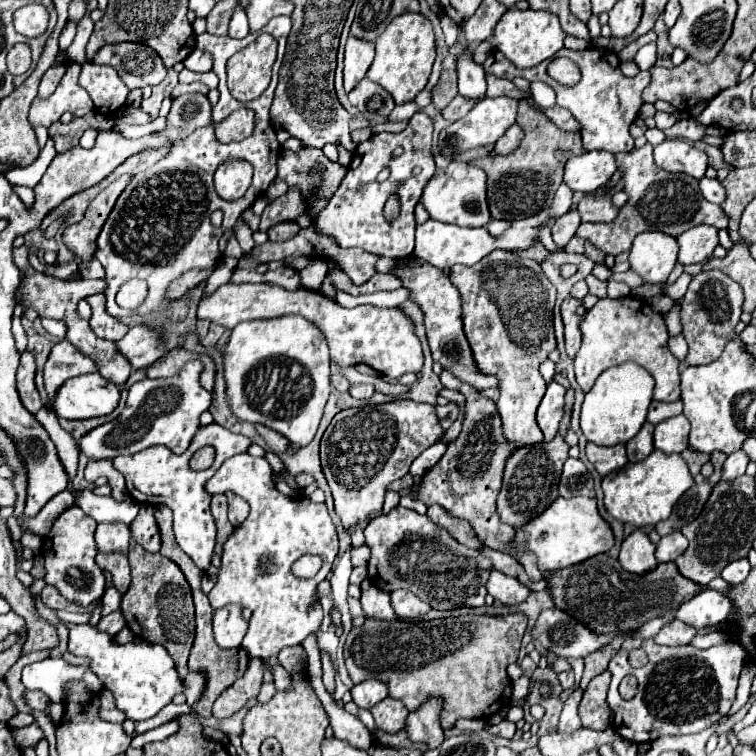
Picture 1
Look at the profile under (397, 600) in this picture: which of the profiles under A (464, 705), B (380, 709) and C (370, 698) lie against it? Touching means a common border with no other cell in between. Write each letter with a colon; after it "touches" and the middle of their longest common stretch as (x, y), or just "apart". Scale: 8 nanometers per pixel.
A: touches (406, 619)
B: apart
C: apart

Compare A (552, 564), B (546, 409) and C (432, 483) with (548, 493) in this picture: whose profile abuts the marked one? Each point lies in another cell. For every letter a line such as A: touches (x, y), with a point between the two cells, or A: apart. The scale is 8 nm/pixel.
A: touches (539, 515)
B: touches (561, 419)
C: touches (497, 497)

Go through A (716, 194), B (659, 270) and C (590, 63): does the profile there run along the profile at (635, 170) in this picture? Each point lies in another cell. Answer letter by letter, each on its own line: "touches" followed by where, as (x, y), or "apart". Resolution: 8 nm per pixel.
A: touches (705, 198)
B: touches (651, 230)
C: touches (626, 152)

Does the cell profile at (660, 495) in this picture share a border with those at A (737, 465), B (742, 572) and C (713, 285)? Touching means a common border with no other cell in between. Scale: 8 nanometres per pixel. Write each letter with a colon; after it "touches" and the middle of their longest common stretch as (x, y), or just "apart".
A: apart
B: apart
C: apart

